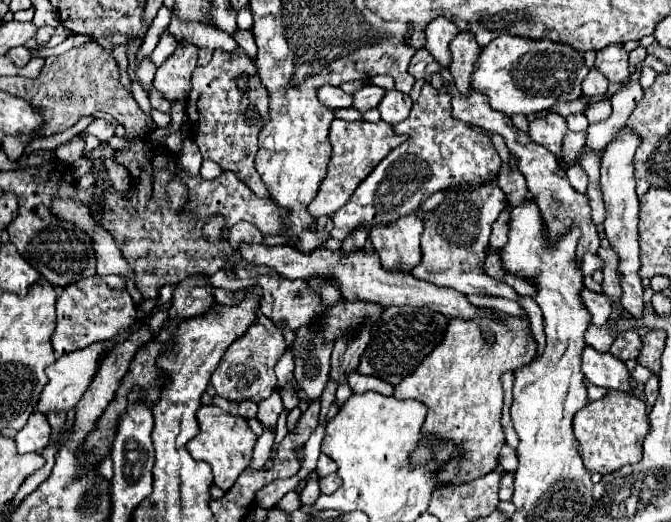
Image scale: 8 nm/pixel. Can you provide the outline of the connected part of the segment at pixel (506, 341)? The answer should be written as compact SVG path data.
M501 315L501 321L491 319L449 319L449 325L445 329L443 341L425 357L425 361L409 375L401 385L395 385L395 397L397 399L417 399L429 407L427 419L423 423L423 433L437 437L435 445L451 441L459 449L465 451L465 457L449 461L437 475L439 485L443 487L455 487L465 481L483 477L485 473L491 473L497 467L499 451L505 445L505 435L501 429L501 405L503 405L503 389L501 389L501 375L507 369L519 369L521 365L527 365L537 355L537 343L531 335L529 321L513 315Z

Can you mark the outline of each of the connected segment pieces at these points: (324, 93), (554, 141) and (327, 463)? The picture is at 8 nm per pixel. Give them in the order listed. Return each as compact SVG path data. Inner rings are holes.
M323 85L317 91L317 97L325 107L331 107L331 109L349 109L349 107L353 107L353 97L347 95L343 89L333 87L333 85Z
M543 115L529 123L529 137L557 157L561 155L561 141L565 133L567 125L561 115Z
M321 453L319 461L317 461L317 475L327 477L327 475L331 475L335 471L337 471L337 463L333 459L329 459L325 453Z

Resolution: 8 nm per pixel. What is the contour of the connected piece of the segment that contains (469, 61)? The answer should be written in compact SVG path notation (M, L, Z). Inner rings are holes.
M459 33L453 43L451 43L451 53L453 53L453 63L449 67L453 79L455 79L455 87L459 89L459 93L463 97L471 95L471 75L473 75L473 67L475 61L481 55L481 47L475 41L473 35L469 33Z

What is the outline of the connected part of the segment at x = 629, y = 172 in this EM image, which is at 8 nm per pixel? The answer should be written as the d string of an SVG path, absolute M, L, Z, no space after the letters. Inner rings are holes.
M621 127L617 135L607 143L603 157L601 157L601 191L605 197L605 235L611 243L611 247L619 255L619 279L623 287L623 299L621 307L631 313L631 317L641 317L645 305L643 305L643 285L639 277L639 243L637 243L637 193L635 193L635 169L633 169L633 155L637 147L641 145L639 133L635 133L629 127Z

